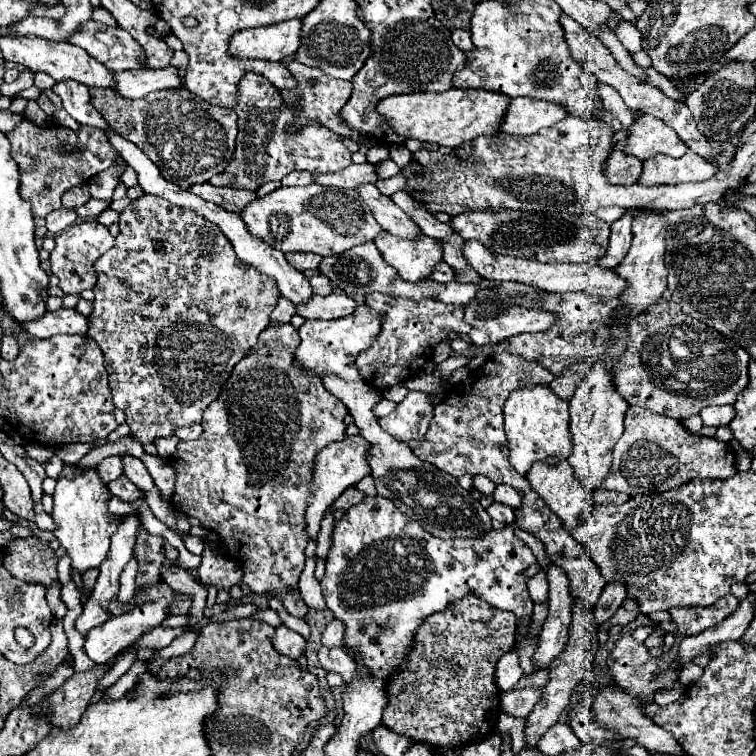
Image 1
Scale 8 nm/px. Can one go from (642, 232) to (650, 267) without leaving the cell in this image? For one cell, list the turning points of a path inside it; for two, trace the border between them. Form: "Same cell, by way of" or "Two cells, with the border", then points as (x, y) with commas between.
Same cell, by way of (656, 260)

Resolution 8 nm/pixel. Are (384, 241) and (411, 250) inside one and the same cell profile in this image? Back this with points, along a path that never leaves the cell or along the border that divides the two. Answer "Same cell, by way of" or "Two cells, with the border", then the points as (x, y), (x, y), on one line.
Same cell, by way of (397, 249)

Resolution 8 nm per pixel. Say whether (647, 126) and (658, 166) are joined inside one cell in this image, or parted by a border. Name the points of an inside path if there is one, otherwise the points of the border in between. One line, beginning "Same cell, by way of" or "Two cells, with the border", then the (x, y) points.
Two cells, with the border (643, 162), (645, 162), (647, 159), (659, 156), (660, 154), (676, 158), (682, 157), (688, 150)

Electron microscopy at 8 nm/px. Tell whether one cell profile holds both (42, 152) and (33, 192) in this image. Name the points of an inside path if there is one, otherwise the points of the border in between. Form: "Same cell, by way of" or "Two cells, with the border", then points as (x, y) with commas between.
Same cell, by way of (42, 176)

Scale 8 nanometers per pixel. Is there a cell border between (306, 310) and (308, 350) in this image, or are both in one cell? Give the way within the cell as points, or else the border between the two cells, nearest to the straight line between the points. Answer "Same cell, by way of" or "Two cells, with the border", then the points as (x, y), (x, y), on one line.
Two cells, with the border (307, 320), (331, 320), (340, 319), (341, 317), (348, 317), (351, 316), (351, 313), (354, 313), (356, 305)

